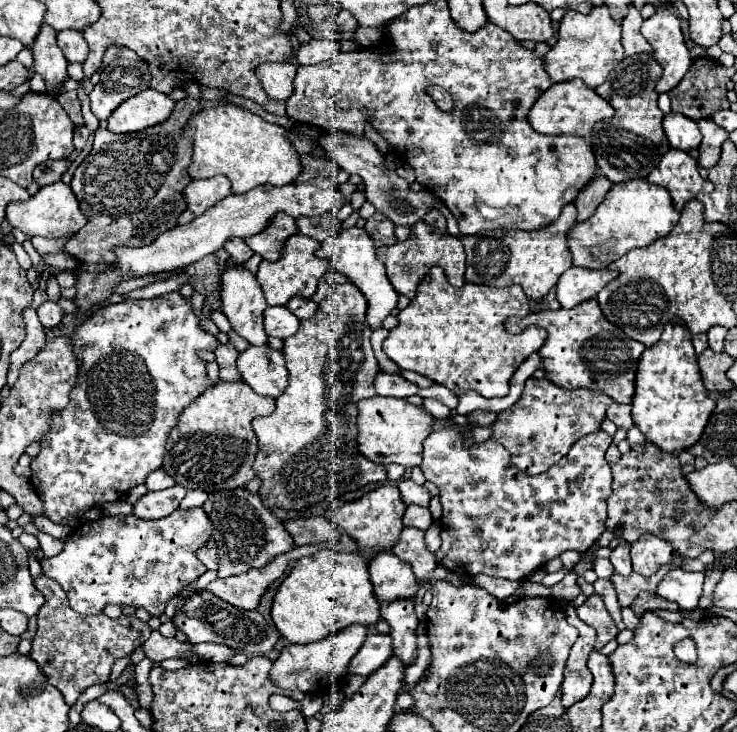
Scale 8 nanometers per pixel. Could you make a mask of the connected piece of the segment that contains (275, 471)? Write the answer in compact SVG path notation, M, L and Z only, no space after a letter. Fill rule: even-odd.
M338 284L320 304L314 318L302 320L300 330L284 340L284 358L288 366L288 386L276 398L276 410L268 418L256 418L252 422L258 436L258 456L254 460L254 472L262 478L260 496L266 508L304 510L314 502L326 498L340 498L346 492L358 490L370 482L386 480L382 464L366 460L356 450L356 402L376 396L372 386L374 376L380 372L370 346L372 328L366 322L368 302L364 294L352 284Z

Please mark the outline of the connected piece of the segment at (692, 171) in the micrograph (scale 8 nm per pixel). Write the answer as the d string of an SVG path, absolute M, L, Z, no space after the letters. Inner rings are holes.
M670 148L662 156L658 166L648 174L648 180L670 192L674 208L678 212L698 192L714 190L714 184L700 176L696 160L690 158L684 150L676 150L676 148Z

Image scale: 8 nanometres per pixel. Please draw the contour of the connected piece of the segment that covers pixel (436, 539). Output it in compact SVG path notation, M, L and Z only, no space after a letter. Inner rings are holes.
M432 524L428 530L426 530L426 546L430 552L436 552L438 546L440 546L440 530L436 524Z

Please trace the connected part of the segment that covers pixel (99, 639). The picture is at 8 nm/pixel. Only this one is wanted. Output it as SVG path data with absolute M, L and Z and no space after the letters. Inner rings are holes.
M42 574L34 578L34 584L44 594L46 602L36 614L38 630L32 638L30 658L38 664L48 682L62 692L66 704L72 706L88 686L108 682L112 664L124 656L130 656L136 646L144 644L150 636L150 626L148 622L138 620L134 614L122 614L120 618L108 618L104 614L80 616L66 602L66 592L62 586L58 586L58 582Z

